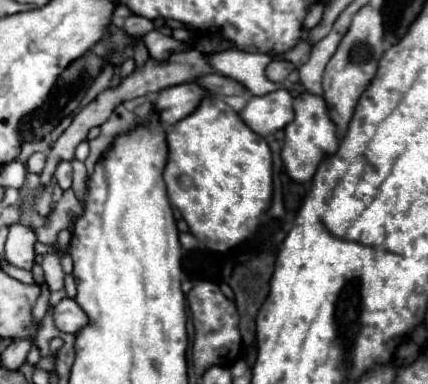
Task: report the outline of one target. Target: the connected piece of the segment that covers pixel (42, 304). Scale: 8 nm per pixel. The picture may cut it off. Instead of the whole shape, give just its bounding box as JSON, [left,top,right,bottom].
[33,283,49,323]

